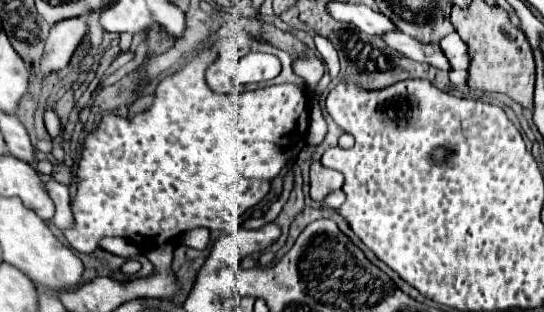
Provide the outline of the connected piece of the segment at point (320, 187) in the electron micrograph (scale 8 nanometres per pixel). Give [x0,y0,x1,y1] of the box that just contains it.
[311,161,343,201]

